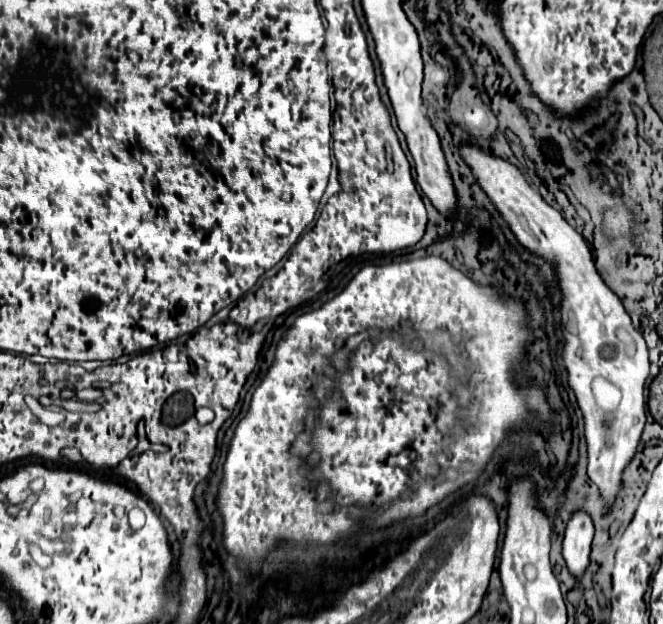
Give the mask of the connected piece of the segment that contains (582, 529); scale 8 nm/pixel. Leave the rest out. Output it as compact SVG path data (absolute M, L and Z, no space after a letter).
M574 511L564 537L564 559L572 575L582 575L590 563L590 543L594 537L594 525L586 511Z

